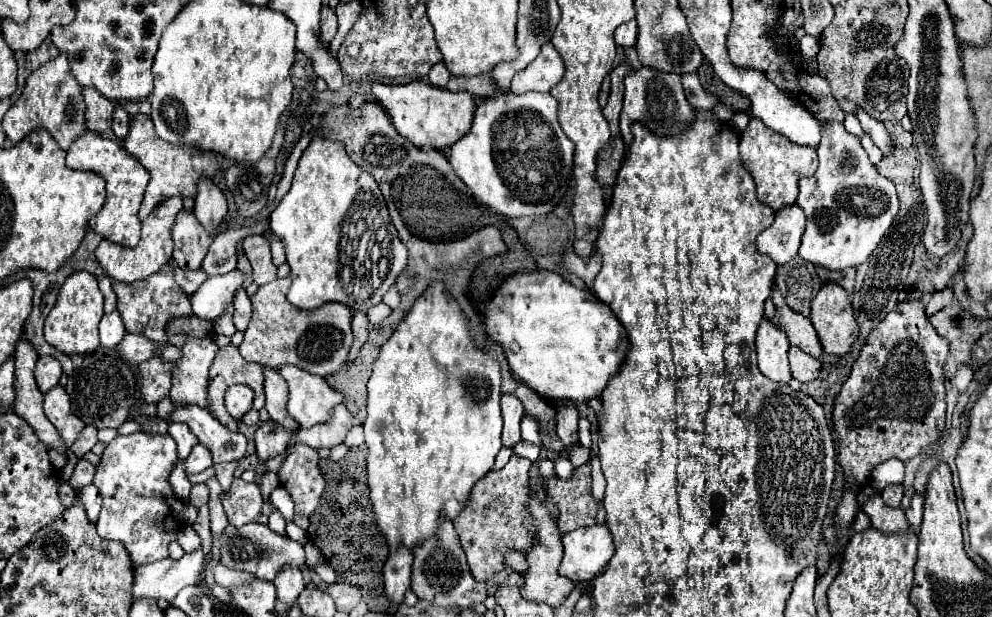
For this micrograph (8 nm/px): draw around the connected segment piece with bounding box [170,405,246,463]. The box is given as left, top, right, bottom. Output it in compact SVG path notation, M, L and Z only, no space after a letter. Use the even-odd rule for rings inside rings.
M176 405L170 413L170 421L186 423L198 437L198 443L202 443L212 453L214 463L238 461L246 453L246 437L242 433L228 431L198 405Z

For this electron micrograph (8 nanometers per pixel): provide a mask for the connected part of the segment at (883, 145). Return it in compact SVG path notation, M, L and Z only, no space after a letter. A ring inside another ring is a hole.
M854 111L854 115L858 117L858 121L862 123L864 133L868 133L872 137L872 141L882 149L884 155L888 155L890 147L892 147L892 139L888 135L888 131L884 129L882 123L878 123L876 119L870 119L870 115L866 115L866 111Z

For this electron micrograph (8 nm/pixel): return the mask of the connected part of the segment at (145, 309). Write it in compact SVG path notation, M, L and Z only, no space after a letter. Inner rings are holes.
M172 265L162 267L162 271L150 275L150 279L142 279L142 283L114 283L112 287L114 287L114 293L118 295L118 311L124 319L126 331L144 335L158 343L168 341L164 329L170 323L170 319L186 317L192 313L190 297L176 285L172 275Z

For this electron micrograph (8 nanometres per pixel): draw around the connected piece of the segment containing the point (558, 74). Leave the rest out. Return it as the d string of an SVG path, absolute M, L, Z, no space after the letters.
M552 43L542 45L540 55L524 69L514 75L510 93L522 95L528 91L536 93L548 93L564 75L564 63L560 53L554 49Z

